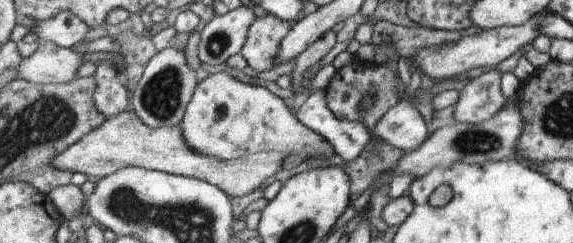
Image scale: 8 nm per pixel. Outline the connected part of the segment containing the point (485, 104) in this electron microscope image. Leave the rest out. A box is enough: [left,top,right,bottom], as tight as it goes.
[453,70,505,124]

